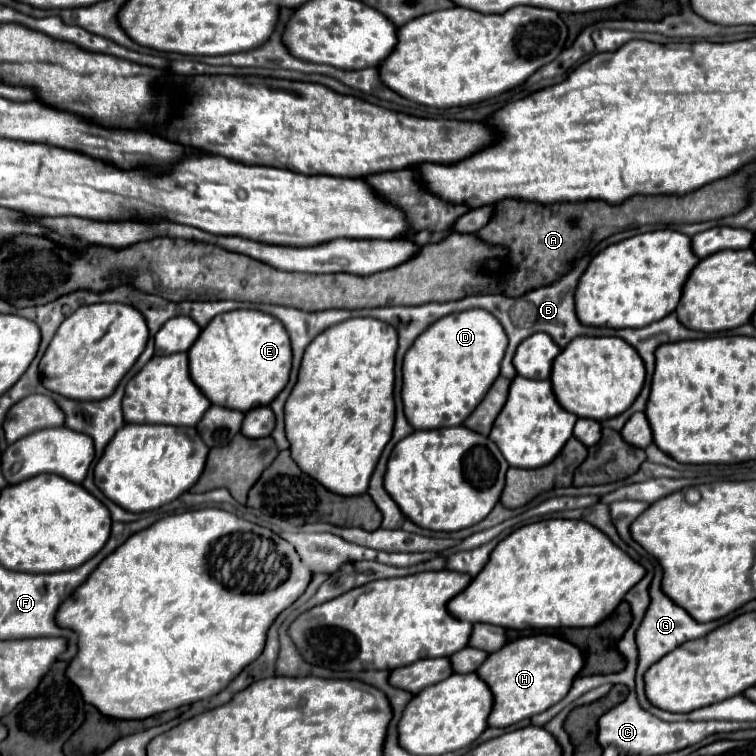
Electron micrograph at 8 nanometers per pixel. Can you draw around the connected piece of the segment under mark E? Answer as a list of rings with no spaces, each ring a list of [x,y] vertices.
[[[239,309],[213,317],[187,355],[189,375],[201,393],[213,405],[241,413],[269,405],[289,381],[291,341],[279,319],[262,311]]]

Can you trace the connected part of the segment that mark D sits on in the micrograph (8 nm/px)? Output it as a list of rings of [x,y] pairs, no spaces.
[[[485,309],[451,313],[429,325],[403,359],[401,397],[407,421],[415,429],[461,425],[497,379],[505,347],[507,335],[501,323]]]

